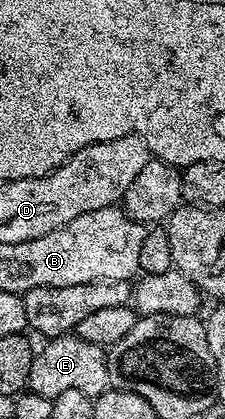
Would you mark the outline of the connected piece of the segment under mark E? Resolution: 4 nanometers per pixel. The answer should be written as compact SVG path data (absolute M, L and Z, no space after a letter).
M74 333L48 339L46 344L36 353L33 366L30 367L28 389L41 394L47 399L55 399L63 390L81 390L92 398L108 391L109 370L107 369L108 353L101 345L82 340Z

